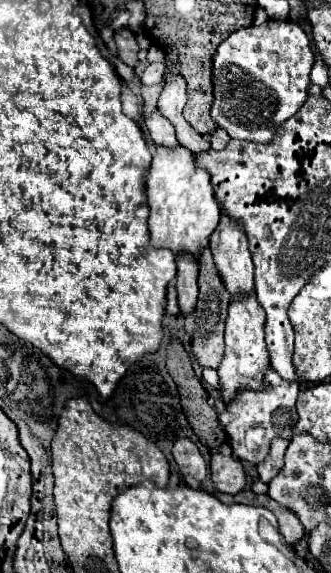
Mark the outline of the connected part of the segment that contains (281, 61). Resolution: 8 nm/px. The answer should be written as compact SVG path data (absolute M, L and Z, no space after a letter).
M270 19L258 27L250 25L230 33L230 37L220 43L212 57L212 119L216 119L216 125L228 131L232 139L244 139L254 143L272 141L280 125L306 103L312 65L314 53L310 49L310 39L298 23Z

